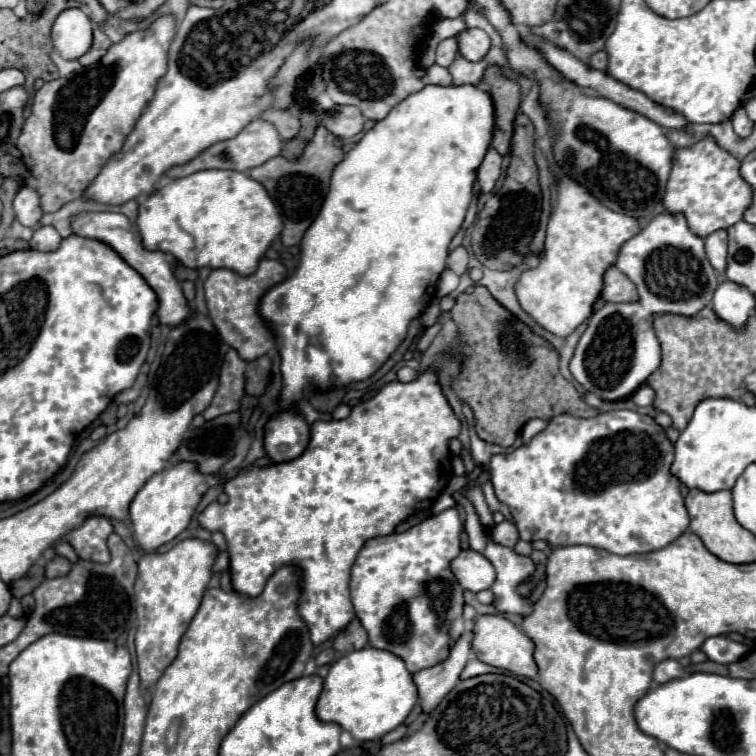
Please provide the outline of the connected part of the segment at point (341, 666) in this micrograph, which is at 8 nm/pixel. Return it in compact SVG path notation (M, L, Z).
M364 647L346 653L332 665L324 679L324 691L318 699L316 715L322 721L338 723L358 741L372 741L402 725L416 701L416 683L412 683L412 673L404 667L404 661L390 651Z

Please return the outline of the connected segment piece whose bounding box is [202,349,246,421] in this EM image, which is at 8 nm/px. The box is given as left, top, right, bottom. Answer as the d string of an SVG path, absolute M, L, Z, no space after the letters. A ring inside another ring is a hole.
M230 349L220 369L220 387L210 407L202 413L206 421L240 409L240 401L244 397L244 383L246 383L244 369L246 369L246 361L240 359L240 355L234 349Z

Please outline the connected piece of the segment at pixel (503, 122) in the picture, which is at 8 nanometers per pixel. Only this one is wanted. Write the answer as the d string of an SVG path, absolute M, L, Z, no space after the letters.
M488 67L484 83L496 107L496 129L494 129L492 147L496 147L500 155L506 155L510 151L514 117L520 105L520 87L516 81L506 79L498 67Z

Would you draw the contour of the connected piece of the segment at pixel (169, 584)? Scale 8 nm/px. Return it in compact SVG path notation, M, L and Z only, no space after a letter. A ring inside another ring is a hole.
M196 537L178 541L166 553L144 553L140 557L134 589L140 621L136 631L136 657L142 687L152 687L164 669L172 663L172 659L176 659L180 637L200 607L200 599L212 577L212 565L216 557L216 545Z

